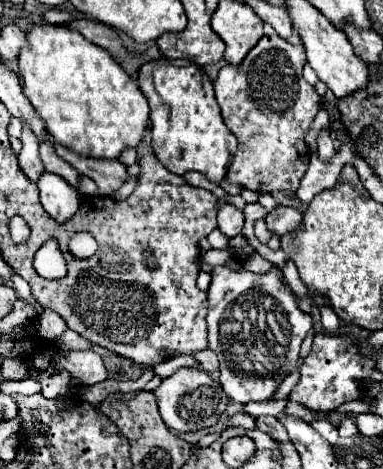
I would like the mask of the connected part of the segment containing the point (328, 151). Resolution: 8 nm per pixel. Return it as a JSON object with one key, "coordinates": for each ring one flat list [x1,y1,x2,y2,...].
{"coordinates":[[324,131,324,133,320,135,320,139,318,139,318,155,320,155,320,159,322,159,324,163,328,163,328,161,336,155,336,149,334,149,334,143,332,143,328,131]]}

